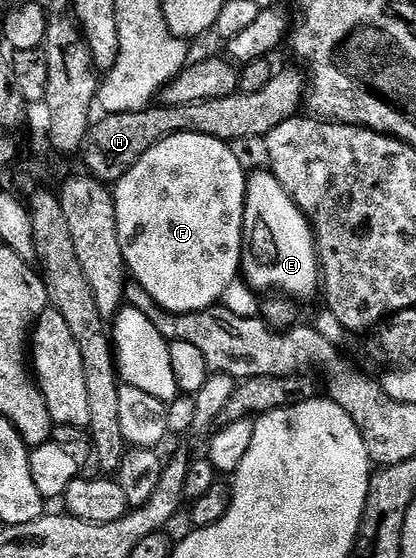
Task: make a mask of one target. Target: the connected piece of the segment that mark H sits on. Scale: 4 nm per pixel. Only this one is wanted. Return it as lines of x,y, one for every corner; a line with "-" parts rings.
301,70
282,71
274,75
259,91
247,95
235,93
222,99
206,99
200,103
184,105
151,105
146,110
126,112
119,115
103,114
102,120
95,120
89,128
80,157
84,159
87,174
105,185
113,185
122,178
125,171
148,149
170,135
179,133
200,133
201,136
216,137
222,142
236,143
242,139
262,139
269,131
276,129
287,119
295,118
304,101
307,82

